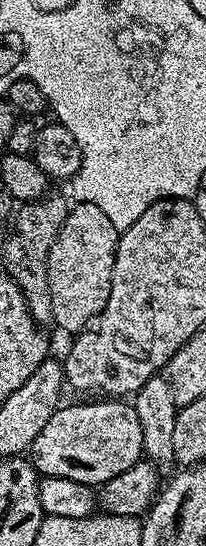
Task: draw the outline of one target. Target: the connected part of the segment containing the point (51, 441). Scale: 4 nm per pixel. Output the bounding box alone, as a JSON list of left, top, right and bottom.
[31,401,143,485]

